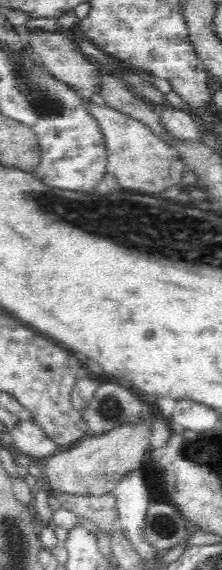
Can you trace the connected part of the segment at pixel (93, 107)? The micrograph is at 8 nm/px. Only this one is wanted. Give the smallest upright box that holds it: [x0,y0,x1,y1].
[85,101,187,196]

